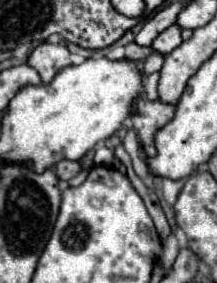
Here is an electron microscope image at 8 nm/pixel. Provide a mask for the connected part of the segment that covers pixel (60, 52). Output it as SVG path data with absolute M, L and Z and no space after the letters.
M43 42L29 54L27 64L39 72L43 84L49 84L61 68L67 68L71 64L69 50L65 46Z

